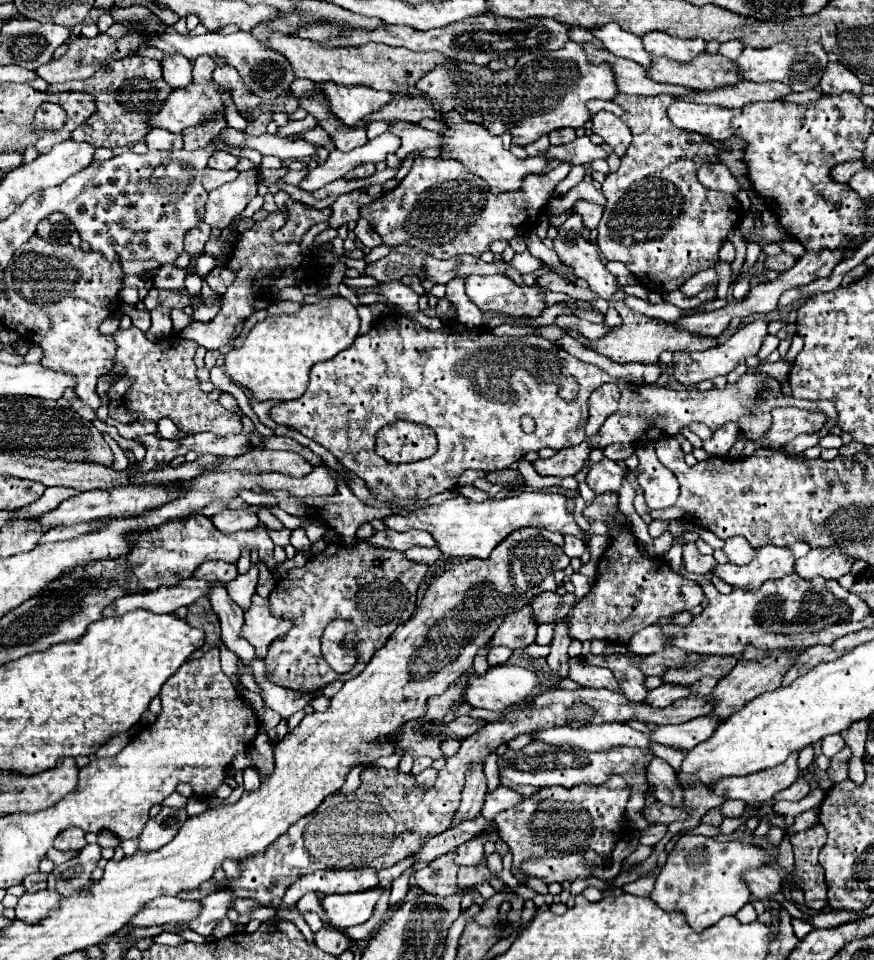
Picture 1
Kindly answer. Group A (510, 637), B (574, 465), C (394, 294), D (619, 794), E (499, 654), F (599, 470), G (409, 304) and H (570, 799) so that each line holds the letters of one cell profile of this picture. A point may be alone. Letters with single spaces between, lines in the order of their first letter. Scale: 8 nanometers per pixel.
A
B
C G
D H
E
F

